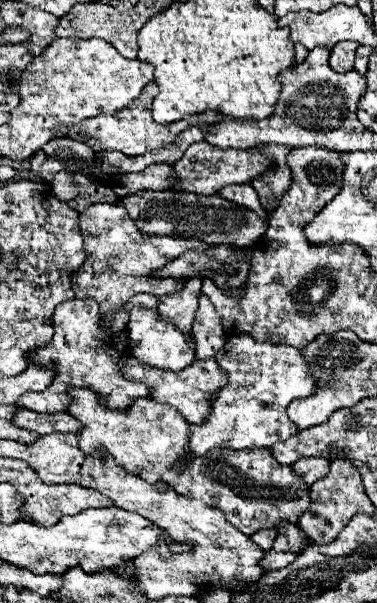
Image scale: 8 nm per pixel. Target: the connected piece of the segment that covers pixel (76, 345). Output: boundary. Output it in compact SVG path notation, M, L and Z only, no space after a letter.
M70 299L56 307L54 311L54 339L44 349L34 349L30 353L30 361L38 365L58 365L58 375L54 379L54 385L50 385L42 393L27 393L19 398L16 407L26 407L36 413L60 413L66 411L66 393L72 387L84 387L92 389L94 393L102 395L102 405L118 411L128 411L134 399L138 397L150 397L150 387L134 381L126 381L122 377L122 357L124 353L118 353L114 349L112 337L106 337L106 329L100 327L100 315L98 315L98 303L90 299Z

